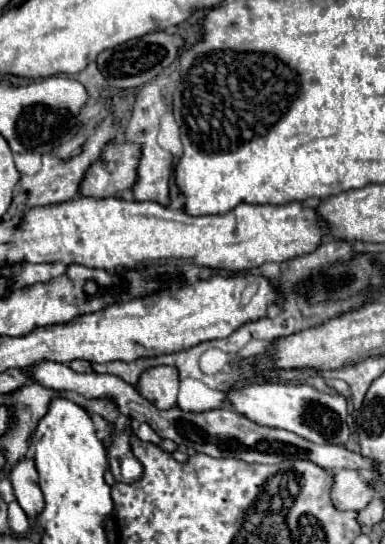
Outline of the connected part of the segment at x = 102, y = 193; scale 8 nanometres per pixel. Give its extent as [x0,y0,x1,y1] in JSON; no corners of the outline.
[81,142,141,198]

